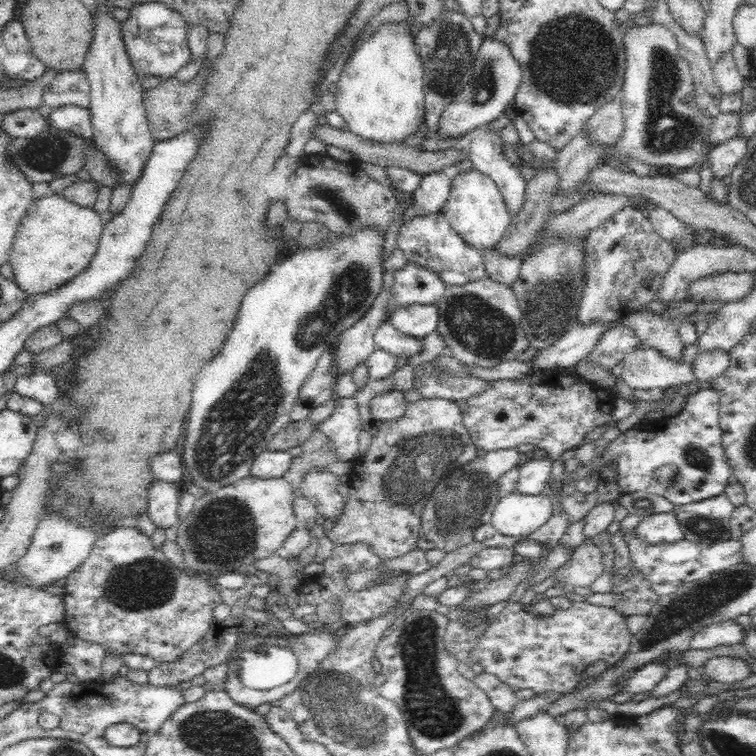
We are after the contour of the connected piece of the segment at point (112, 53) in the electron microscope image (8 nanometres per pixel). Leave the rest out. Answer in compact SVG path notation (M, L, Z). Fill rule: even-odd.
M97 2L96 12L92 14L92 43L86 51L82 70L87 75L87 81L91 88L89 109L93 128L93 137L91 138L93 146L109 156L109 161L121 172L120 184L135 184L156 140L150 132L147 112L143 104L145 89L140 84L141 78L136 74L130 57L127 55L128 49L126 49L126 43L122 37L123 21L119 21L112 15L110 10L113 8L114 6L104 6Z

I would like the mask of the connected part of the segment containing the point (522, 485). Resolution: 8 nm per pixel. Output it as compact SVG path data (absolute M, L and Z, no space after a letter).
M549 457L530 458L519 467L519 479L515 491L520 494L537 495L551 481L553 460Z

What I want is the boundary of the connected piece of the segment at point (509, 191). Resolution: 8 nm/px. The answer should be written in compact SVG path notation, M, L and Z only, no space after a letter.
M484 124L474 128L468 134L460 136L460 138L448 138L447 136L442 136L437 130L434 132L427 130L426 139L422 146L424 150L430 151L441 151L444 149L464 151L468 155L468 159L472 161L473 168L478 172L487 174L499 186L511 216L513 217L520 210L520 206L524 202L526 179L519 168L503 152L505 147L499 129L496 130L491 128L489 124Z

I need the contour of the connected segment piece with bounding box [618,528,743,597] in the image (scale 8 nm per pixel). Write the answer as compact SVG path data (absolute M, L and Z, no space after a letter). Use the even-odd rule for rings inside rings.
M623 528L618 531L628 545L628 554L633 568L644 575L644 578L650 582L652 591L659 597L676 592L681 584L702 580L708 575L743 562L741 539L722 538L709 545L689 541L686 538L674 540L674 542L645 542L635 532L636 530L626 531Z

